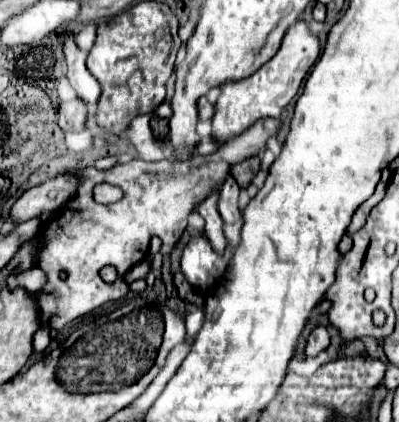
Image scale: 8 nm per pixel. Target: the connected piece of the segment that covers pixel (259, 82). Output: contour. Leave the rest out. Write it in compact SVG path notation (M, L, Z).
M304 19L296 21L292 25L278 49L278 53L264 63L254 75L238 81L226 81L220 85L220 97L216 101L216 113L212 117L212 135L218 141L226 141L234 135L240 135L242 131L250 129L258 119L264 119L266 115L280 117L280 113L286 109L286 105L296 97L302 79L308 75L310 67L318 61L320 55L320 41L318 35L314 35Z

